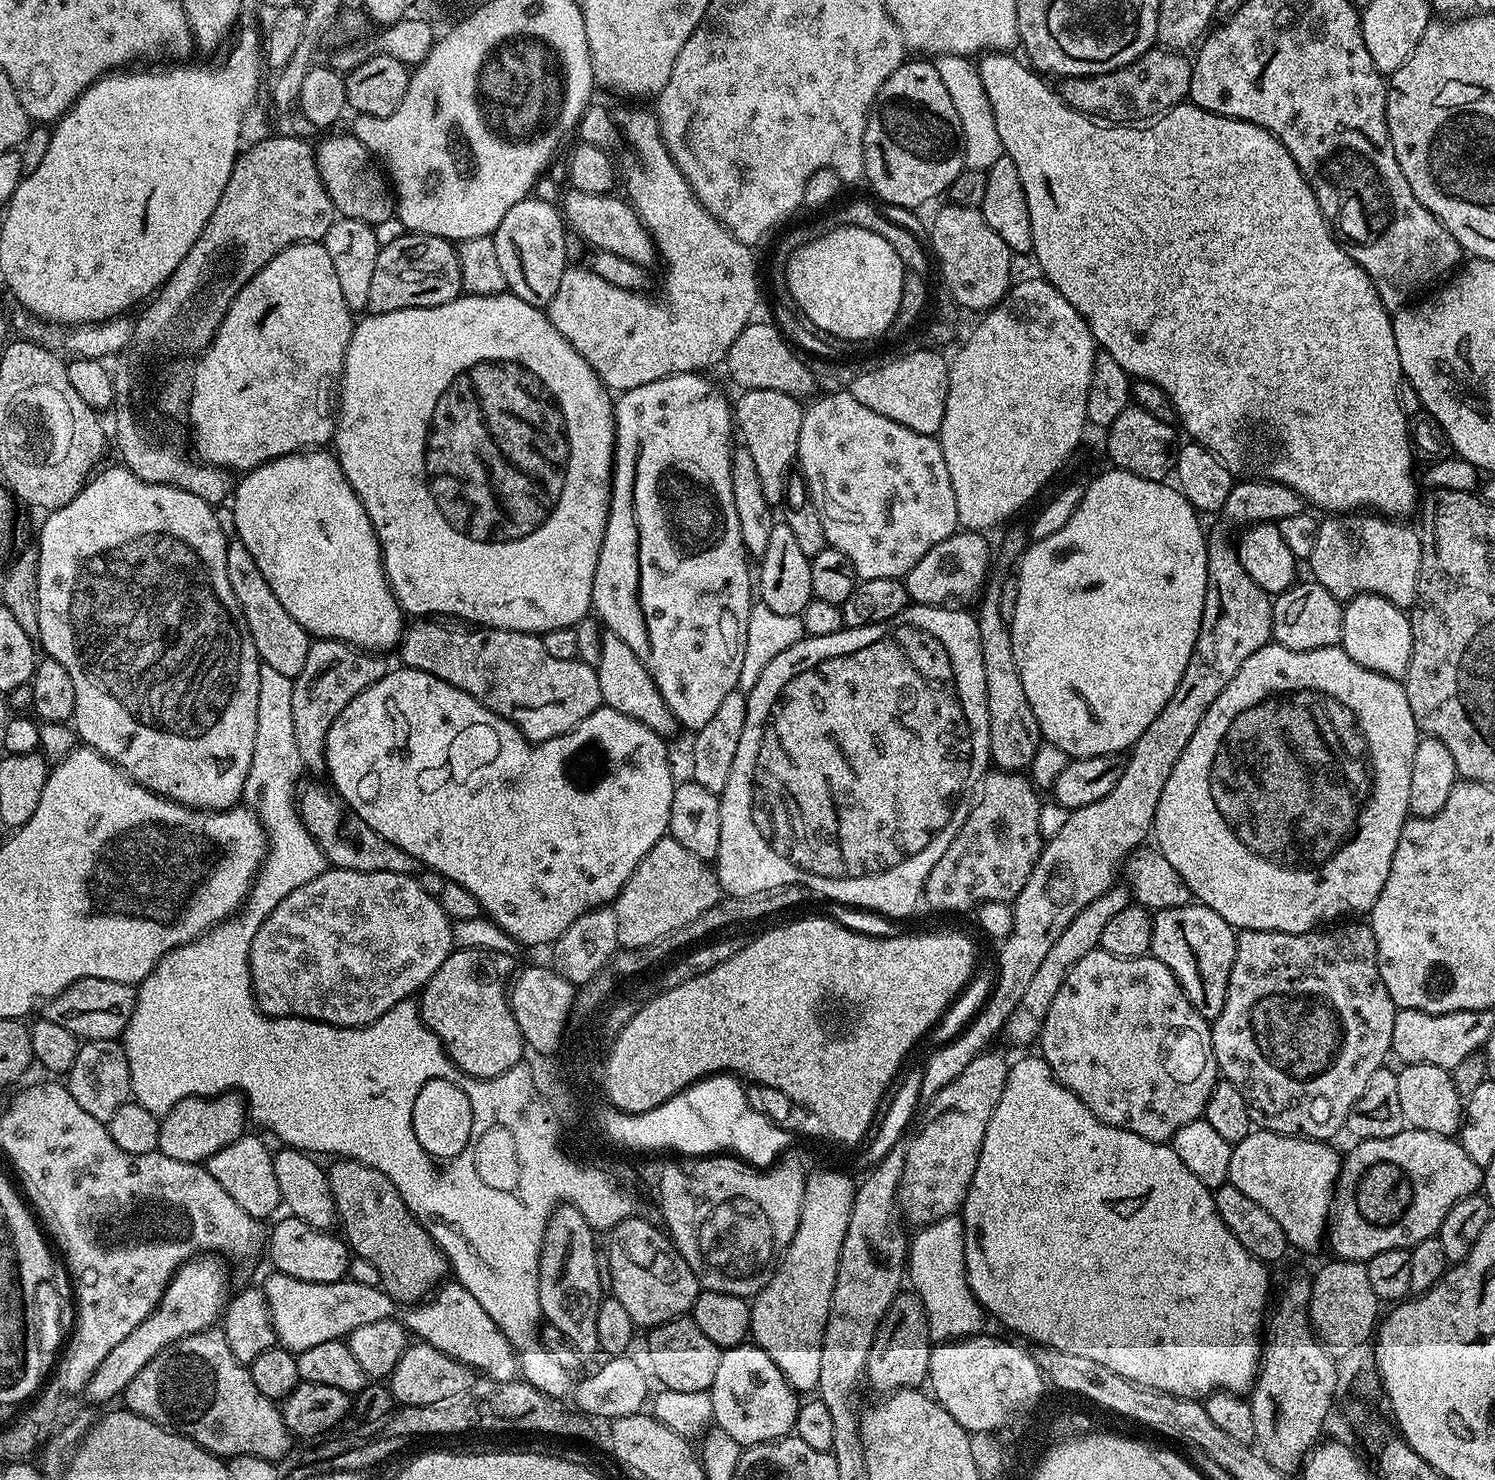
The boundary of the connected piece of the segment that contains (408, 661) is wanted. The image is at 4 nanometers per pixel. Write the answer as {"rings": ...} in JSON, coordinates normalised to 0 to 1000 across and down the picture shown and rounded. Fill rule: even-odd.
{"rings":[[[278,418],[271,424],[266,436],[266,441],[268,441],[268,445],[270,445],[268,446],[270,451],[290,455],[290,458],[296,458],[296,461],[301,461],[301,464],[312,466],[312,469],[321,473],[330,482],[344,489],[346,493],[353,500],[361,501],[381,495],[387,491],[387,488],[399,481],[404,476],[403,464],[400,464],[398,451],[391,449],[387,445],[385,446],[368,445],[361,429],[324,424],[313,426],[316,427],[304,427],[302,424],[296,424],[296,422],[291,421],[294,420],[289,418]]]}

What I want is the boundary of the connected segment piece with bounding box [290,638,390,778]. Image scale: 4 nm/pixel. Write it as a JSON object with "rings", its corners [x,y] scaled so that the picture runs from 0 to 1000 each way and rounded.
{"rings":[[[211,431],[207,434],[205,448],[202,449],[202,455],[197,457],[195,461],[197,472],[194,474],[194,482],[197,482],[197,501],[199,501],[199,512],[202,512],[203,518],[207,522],[209,521],[211,524],[209,525],[214,526],[214,524],[217,524],[219,518],[217,509],[218,496],[221,496],[221,491],[223,491],[223,485],[226,485],[226,482],[229,482],[229,480],[231,480],[231,477],[234,477],[234,474],[237,474],[239,469],[242,469],[242,466],[250,464],[261,453],[261,449],[259,449],[257,445],[256,443],[244,441],[243,438],[238,438],[228,432]]]}

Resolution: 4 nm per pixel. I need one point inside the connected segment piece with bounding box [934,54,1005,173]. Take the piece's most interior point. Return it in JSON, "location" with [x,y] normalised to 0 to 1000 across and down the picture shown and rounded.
{"location":[657,99]}

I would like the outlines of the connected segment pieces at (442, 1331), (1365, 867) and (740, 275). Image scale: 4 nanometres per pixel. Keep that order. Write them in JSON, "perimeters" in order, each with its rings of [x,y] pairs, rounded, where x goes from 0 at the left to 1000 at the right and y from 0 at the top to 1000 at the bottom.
{"perimeters":[[[[307,866],[302,867],[298,870],[294,870],[292,873],[293,876],[289,880],[286,878],[274,883],[271,886],[273,887],[269,889],[271,898],[283,907],[296,912],[296,915],[318,926],[322,930],[327,930],[327,933],[338,935],[346,932],[346,917],[338,901],[336,901],[330,891],[328,891],[328,888],[322,885],[320,877],[317,877],[314,872],[312,872]]],[[[853,434],[845,435],[841,441],[836,442],[836,445],[833,445],[833,447],[831,447],[828,455],[825,455],[825,458],[821,461],[820,466],[817,466],[817,469],[815,469],[815,472],[812,472],[811,476],[807,480],[804,488],[801,488],[801,493],[799,493],[793,507],[791,507],[788,515],[785,515],[785,520],[783,520],[783,526],[780,526],[780,531],[777,531],[777,539],[775,539],[775,547],[771,556],[773,572],[779,578],[780,582],[783,582],[783,585],[785,585],[785,588],[788,588],[791,596],[793,596],[798,606],[809,615],[812,615],[812,618],[817,618],[817,620],[820,620],[820,623],[827,628],[835,627],[842,630],[876,630],[881,626],[888,625],[886,624],[888,622],[894,622],[896,619],[900,618],[901,616],[917,617],[919,609],[922,609],[922,604],[924,604],[924,599],[927,599],[927,591],[930,591],[930,582],[932,582],[932,574],[935,574],[935,566],[939,560],[940,554],[943,551],[942,547],[943,545],[943,526],[944,525],[944,516],[946,515],[948,499],[948,493],[946,488],[946,482],[943,482],[943,474],[939,468],[939,463],[936,459],[925,457],[914,450],[908,450],[908,447],[906,447],[906,445],[903,445],[903,442],[900,442],[898,437],[896,436],[869,441]]],[[[420,73],[418,76],[411,76],[411,80],[416,95],[418,95],[423,99],[423,103],[425,105],[425,111],[421,111],[417,118],[416,116],[418,130],[417,130],[417,132],[419,133],[419,136],[423,139],[423,141],[428,145],[428,149],[433,153],[433,157],[439,164],[439,170],[443,178],[444,176],[444,203],[435,203],[435,201],[431,200],[432,199],[430,197],[414,195],[413,193],[409,193],[407,191],[404,191],[403,188],[396,183],[394,183],[393,180],[385,181],[388,180],[381,180],[377,182],[376,191],[374,192],[371,201],[367,205],[365,210],[367,216],[371,220],[371,223],[373,223],[373,226],[376,226],[376,228],[379,228],[379,231],[381,231],[381,234],[384,234],[384,236],[387,236],[387,239],[389,239],[389,242],[392,242],[392,245],[397,250],[397,253],[400,253],[400,255],[404,259],[405,262],[414,266],[424,264],[427,261],[432,261],[432,258],[440,258],[440,255],[452,254],[454,251],[468,252],[469,250],[474,250],[471,249],[476,249],[479,245],[482,246],[485,243],[491,230],[494,228],[494,226],[496,226],[497,222],[504,216],[503,210],[505,209],[506,202],[508,200],[508,192],[506,190],[506,176],[503,174],[504,168],[501,166],[497,165],[494,161],[491,161],[489,155],[482,149],[478,147],[478,145],[475,145],[472,142],[470,136],[463,130],[463,126],[459,123],[456,115],[454,115],[454,112],[443,93],[441,81],[439,80],[438,75],[433,74],[433,76],[431,73]]]]}

